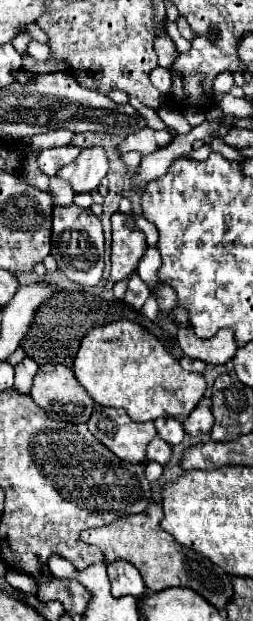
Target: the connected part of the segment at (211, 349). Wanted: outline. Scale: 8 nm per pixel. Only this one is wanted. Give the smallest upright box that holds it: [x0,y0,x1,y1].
[177,322,237,364]

